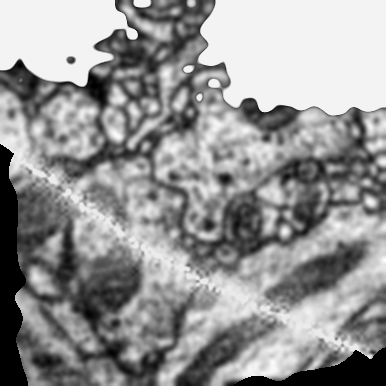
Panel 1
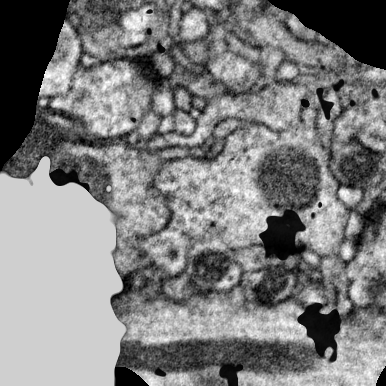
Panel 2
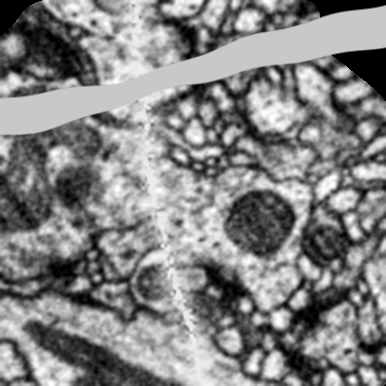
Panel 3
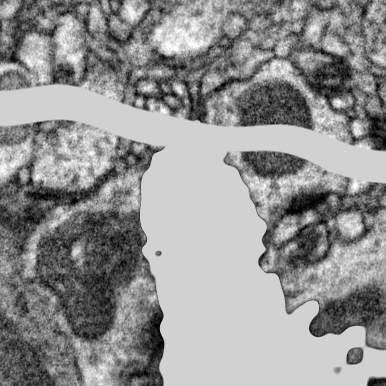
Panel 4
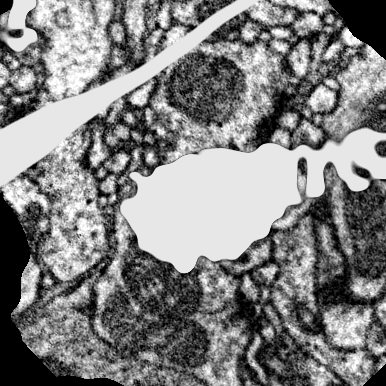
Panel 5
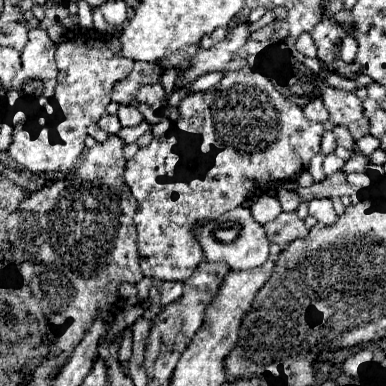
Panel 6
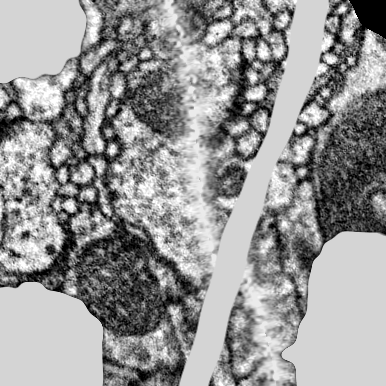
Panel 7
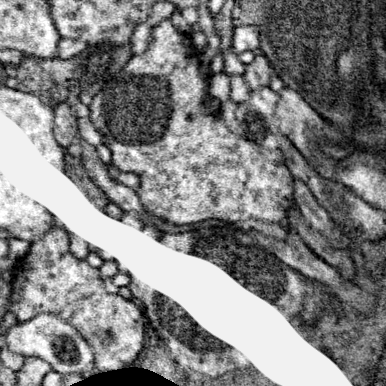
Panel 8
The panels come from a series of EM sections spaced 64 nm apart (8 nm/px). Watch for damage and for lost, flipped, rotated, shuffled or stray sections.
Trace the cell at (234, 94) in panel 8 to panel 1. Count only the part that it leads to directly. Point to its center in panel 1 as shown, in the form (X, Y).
(274, 192)

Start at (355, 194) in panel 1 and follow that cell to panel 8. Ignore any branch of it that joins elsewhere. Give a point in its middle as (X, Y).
(243, 36)

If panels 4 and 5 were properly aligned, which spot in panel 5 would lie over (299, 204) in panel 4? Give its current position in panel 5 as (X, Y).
(272, 120)

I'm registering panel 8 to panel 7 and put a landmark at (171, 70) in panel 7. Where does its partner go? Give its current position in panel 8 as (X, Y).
(114, 93)

